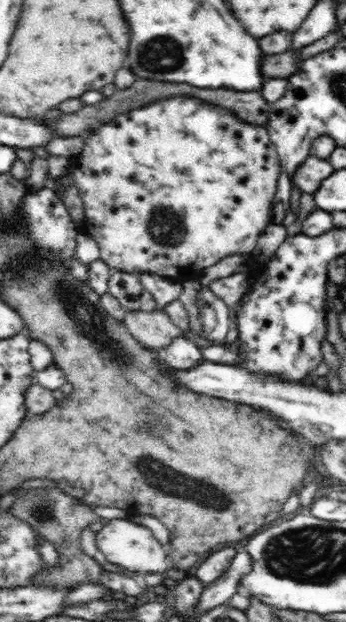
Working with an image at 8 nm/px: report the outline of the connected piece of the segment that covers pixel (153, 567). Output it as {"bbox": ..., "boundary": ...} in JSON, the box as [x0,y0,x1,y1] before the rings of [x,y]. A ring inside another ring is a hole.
{"bbox":[97,519,172,575],"boundary":[[[111,519],[107,523],[107,529],[101,529],[97,535],[97,547],[105,556],[109,564],[119,566],[129,573],[148,575],[149,573],[161,573],[167,575],[172,569],[167,562],[166,546],[157,541],[153,533],[141,524],[127,519]]]}

